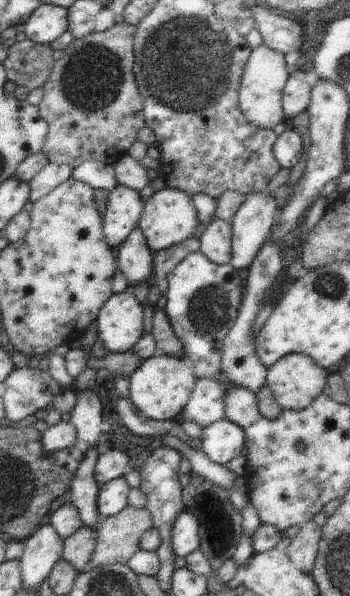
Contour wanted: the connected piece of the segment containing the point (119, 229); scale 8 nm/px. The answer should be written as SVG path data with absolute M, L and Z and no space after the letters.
M117 185L109 193L107 211L103 219L103 233L111 247L122 244L138 226L144 207L141 191Z

